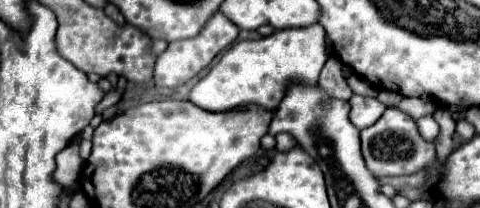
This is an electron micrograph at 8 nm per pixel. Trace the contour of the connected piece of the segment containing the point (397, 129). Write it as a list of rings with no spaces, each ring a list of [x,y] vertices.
[[[388,107],[384,115],[372,125],[366,127],[362,133],[362,155],[370,171],[374,171],[376,177],[398,177],[398,175],[412,175],[422,169],[426,169],[430,163],[434,163],[434,143],[422,139],[418,133],[416,121],[406,115],[400,109]]]

